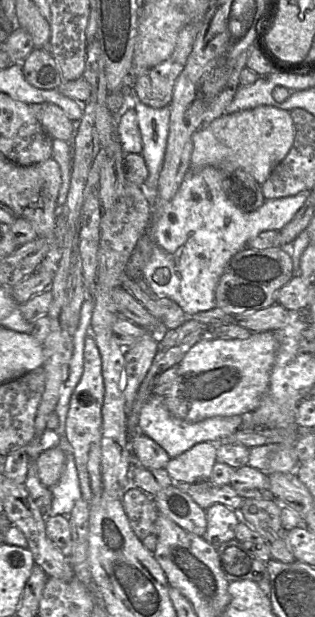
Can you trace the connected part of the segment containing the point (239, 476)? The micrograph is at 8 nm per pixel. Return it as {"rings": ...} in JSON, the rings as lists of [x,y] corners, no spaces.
{"rings":[[[249,465],[236,469],[230,486],[244,499],[275,500],[268,473]]]}

